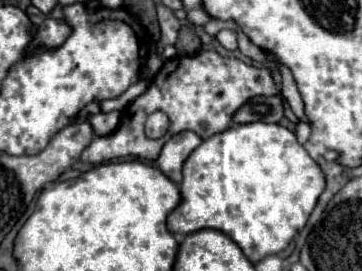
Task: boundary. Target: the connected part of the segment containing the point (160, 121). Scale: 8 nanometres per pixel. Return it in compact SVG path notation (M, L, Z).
M152 113L148 119L146 119L146 135L152 137L152 139L158 139L162 137L164 133L168 131L168 117L164 113Z

